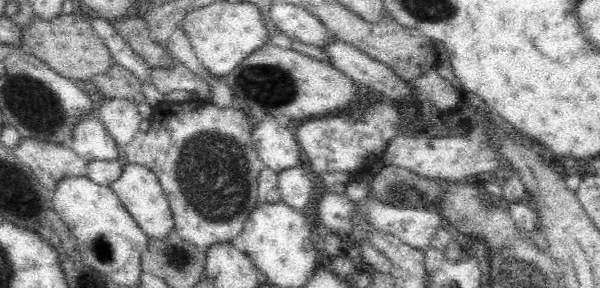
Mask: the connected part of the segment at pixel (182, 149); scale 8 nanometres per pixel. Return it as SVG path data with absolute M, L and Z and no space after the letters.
M165 99L163 103L165 111L163 111L163 119L159 121L159 102L157 107L153 107L153 115L151 115L151 125L147 131L139 130L134 139L128 144L120 148L121 160L123 163L131 164L137 163L139 165L148 167L159 180L163 192L165 192L165 198L169 202L169 209L172 211L173 216L173 229L185 240L190 241L193 245L198 248L205 250L212 243L217 241L231 241L234 237L237 237L242 232L245 225L245 220L249 217L249 213L255 209L259 204L258 201L258 175L259 171L265 166L264 163L259 159L258 154L253 148L251 140L251 124L250 120L246 116L246 112L243 109L233 109L227 104L220 104L211 102L210 100L194 99L183 102L175 102Z

